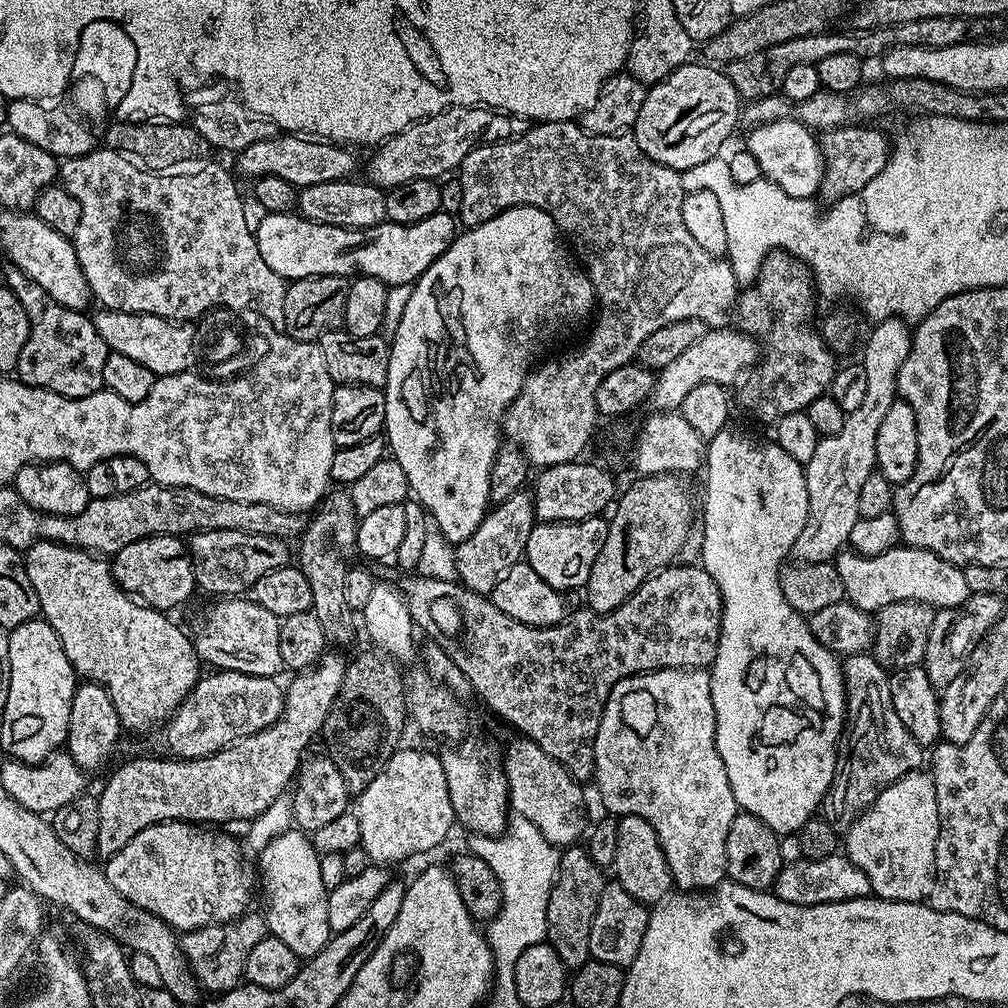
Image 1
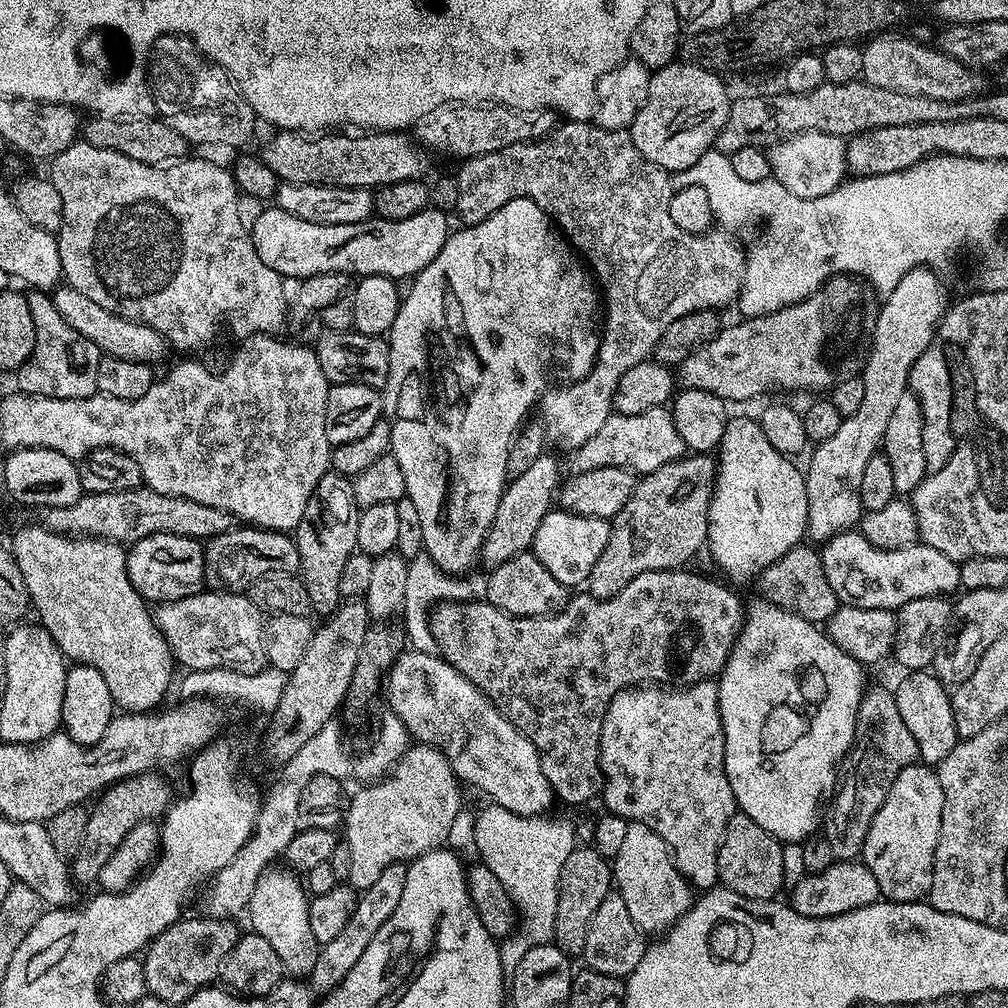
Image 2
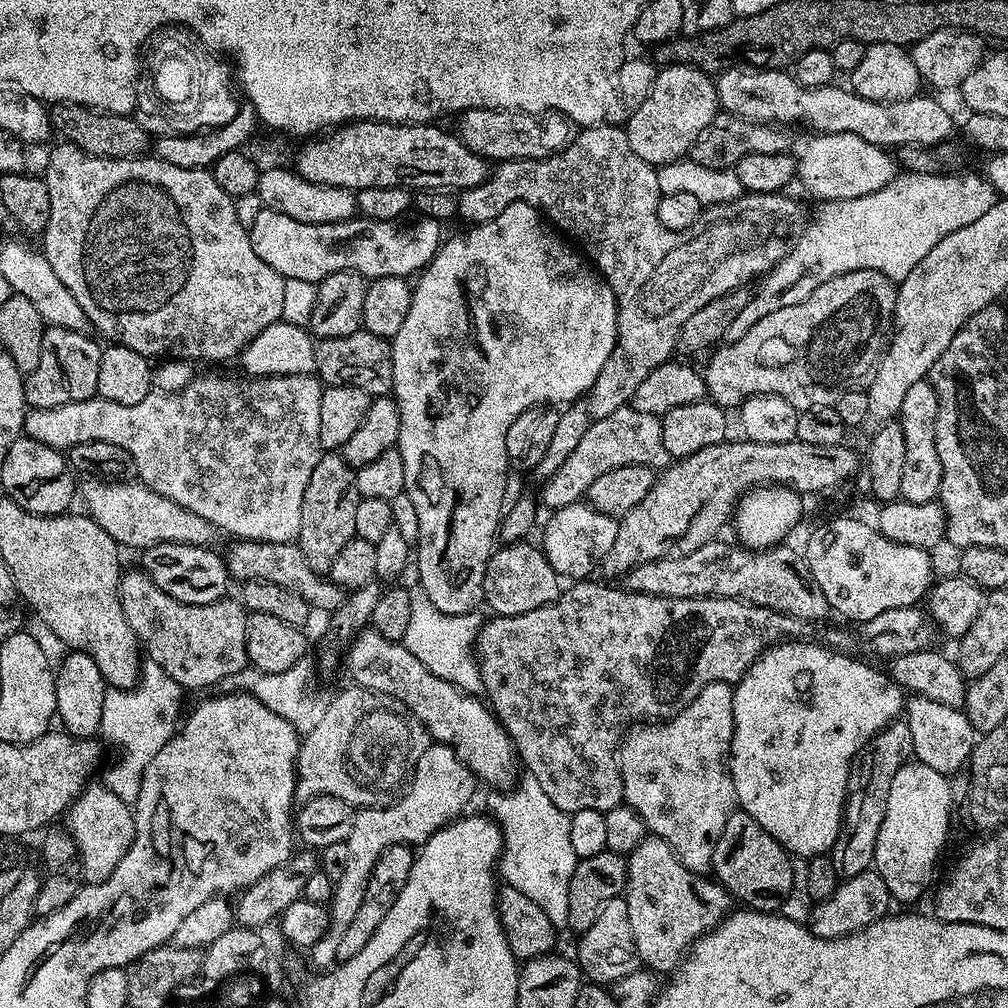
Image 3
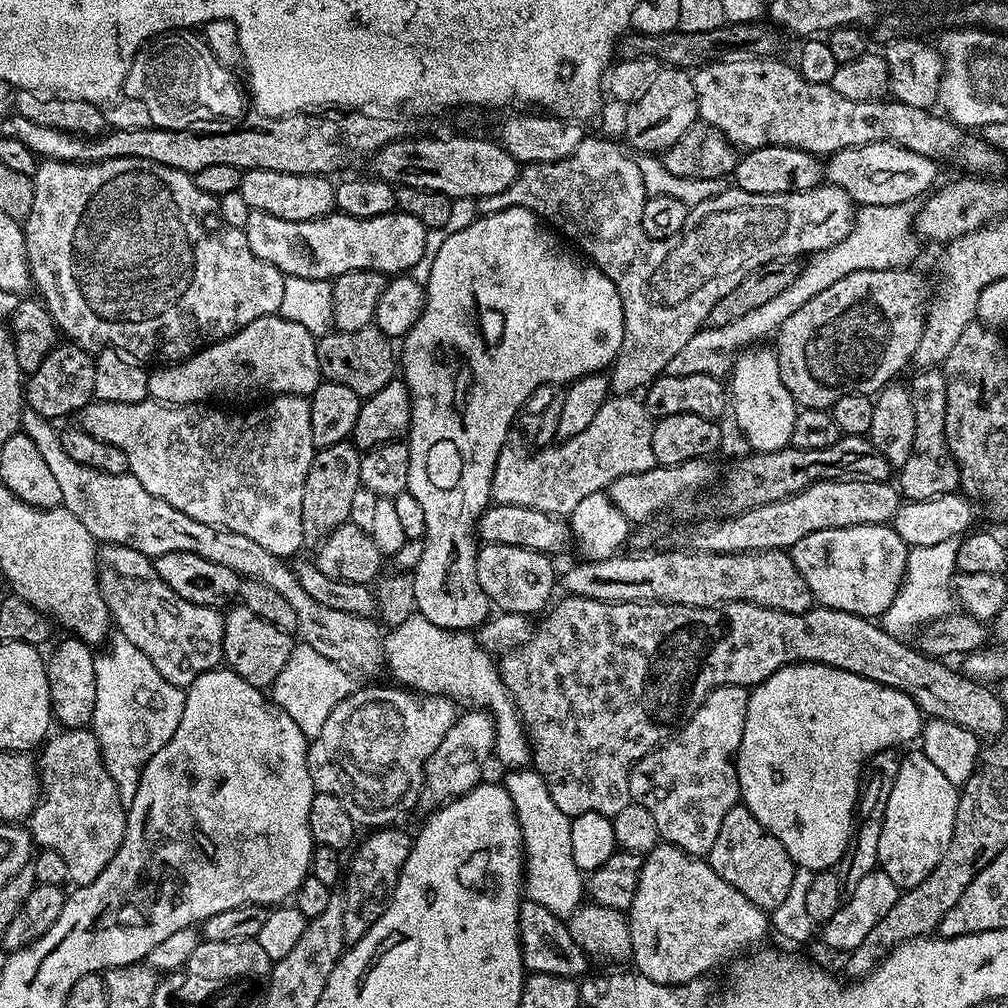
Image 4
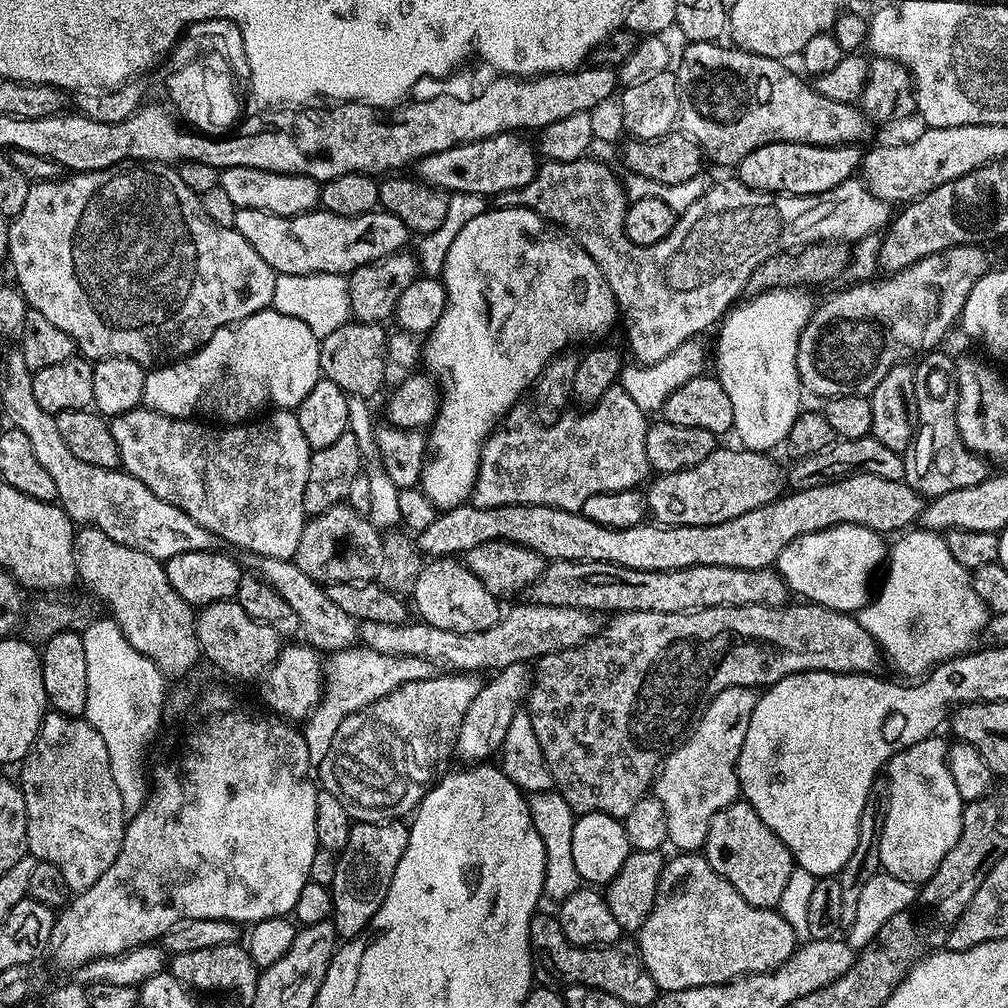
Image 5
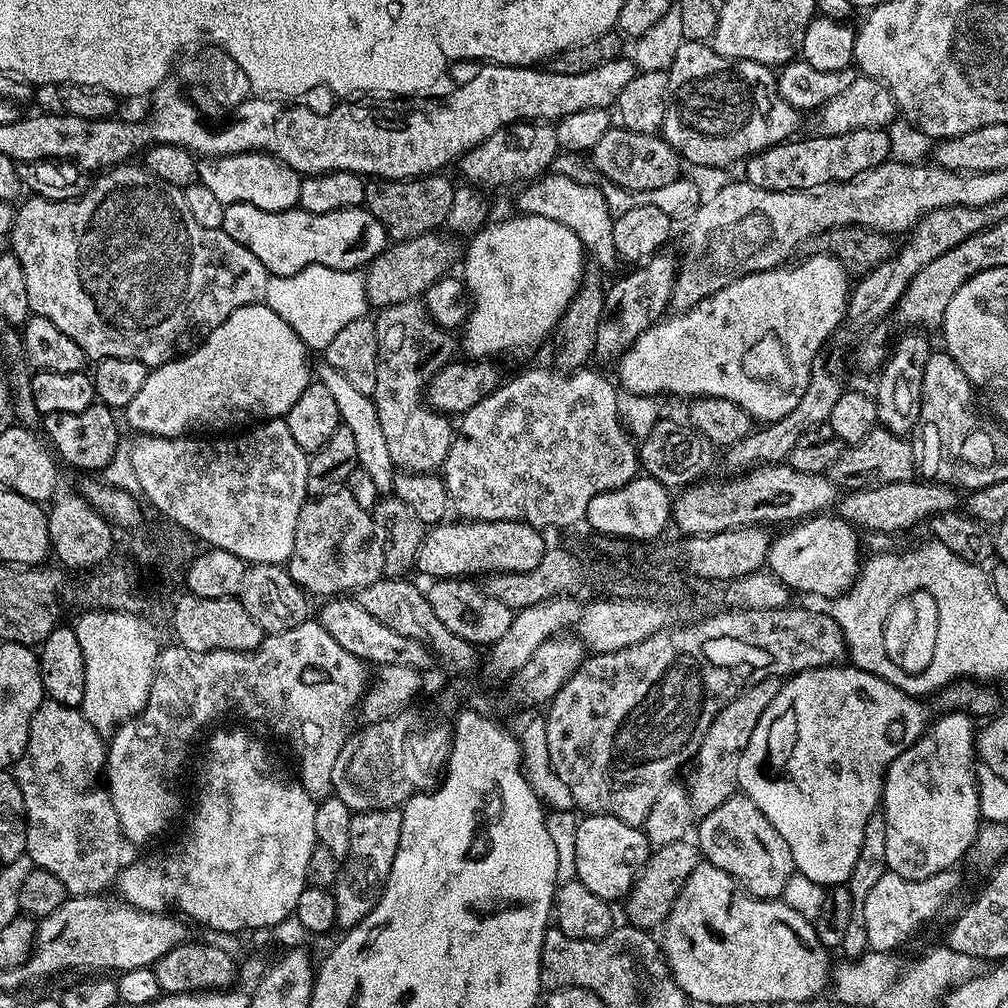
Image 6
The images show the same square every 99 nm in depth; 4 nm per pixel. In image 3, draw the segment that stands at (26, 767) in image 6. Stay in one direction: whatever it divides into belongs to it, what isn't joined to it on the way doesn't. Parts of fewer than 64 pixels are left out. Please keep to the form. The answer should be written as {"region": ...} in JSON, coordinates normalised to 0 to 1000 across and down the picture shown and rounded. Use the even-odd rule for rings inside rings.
{"region":[[[88,776],[78,790],[65,803],[65,824],[75,836],[79,868],[83,877],[99,877],[109,867],[113,867],[113,859],[121,855],[121,847],[129,843],[135,830],[135,807],[132,799],[121,796],[117,788],[109,788],[109,784],[101,776]]]}

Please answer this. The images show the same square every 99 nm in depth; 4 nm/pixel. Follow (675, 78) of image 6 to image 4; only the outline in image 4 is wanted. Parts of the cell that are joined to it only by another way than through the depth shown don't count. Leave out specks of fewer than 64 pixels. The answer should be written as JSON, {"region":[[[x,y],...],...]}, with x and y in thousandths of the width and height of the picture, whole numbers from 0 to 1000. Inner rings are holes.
{"region":[[[711,58],[701,63],[697,63],[695,67],[689,68],[686,72],[688,81],[688,89],[690,90],[690,110],[693,118],[697,122],[703,123],[706,127],[711,127],[723,141],[734,149],[745,149],[747,147],[759,147],[762,143],[775,143],[781,147],[794,147],[798,151],[805,151],[807,155],[820,157],[827,151],[834,151],[837,147],[846,147],[847,145],[859,145],[867,141],[879,141],[880,143],[890,143],[896,147],[907,149],[907,153],[915,153],[922,155],[925,159],[936,161],[941,159],[944,163],[949,163],[953,168],[953,172],[962,175],[979,175],[981,177],[991,177],[997,174],[996,159],[997,152],[991,151],[986,145],[982,145],[976,140],[975,134],[965,133],[963,130],[957,129],[951,123],[945,123],[943,119],[936,114],[924,115],[926,112],[920,107],[908,107],[907,105],[899,105],[884,97],[874,97],[872,99],[860,99],[859,101],[847,101],[843,97],[835,97],[835,93],[831,93],[831,89],[827,89],[824,83],[809,83],[808,81],[800,81],[800,77],[796,77],[796,73],[789,66],[786,67],[782,63],[777,63],[771,58],[738,58],[742,60],[722,60],[723,58]]]}

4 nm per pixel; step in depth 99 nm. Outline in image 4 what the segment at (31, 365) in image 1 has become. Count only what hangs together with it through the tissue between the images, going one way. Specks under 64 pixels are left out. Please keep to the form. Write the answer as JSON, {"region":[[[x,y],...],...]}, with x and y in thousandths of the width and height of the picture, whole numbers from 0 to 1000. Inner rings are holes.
{"region":[[[70,339],[57,340],[50,351],[46,351],[42,363],[38,363],[38,367],[27,374],[27,404],[53,419],[59,418],[59,413],[78,410],[79,406],[90,401],[93,396],[94,362],[92,350]]]}

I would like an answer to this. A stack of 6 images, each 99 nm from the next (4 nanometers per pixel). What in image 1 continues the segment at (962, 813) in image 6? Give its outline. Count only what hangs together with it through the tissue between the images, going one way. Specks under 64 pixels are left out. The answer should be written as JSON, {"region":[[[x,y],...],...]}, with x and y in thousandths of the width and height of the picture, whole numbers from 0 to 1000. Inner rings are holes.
{"region":[[[920,765],[891,772],[844,817],[835,837],[841,852],[863,871],[866,886],[875,893],[920,894],[929,874],[929,836],[933,826],[931,792]]]}

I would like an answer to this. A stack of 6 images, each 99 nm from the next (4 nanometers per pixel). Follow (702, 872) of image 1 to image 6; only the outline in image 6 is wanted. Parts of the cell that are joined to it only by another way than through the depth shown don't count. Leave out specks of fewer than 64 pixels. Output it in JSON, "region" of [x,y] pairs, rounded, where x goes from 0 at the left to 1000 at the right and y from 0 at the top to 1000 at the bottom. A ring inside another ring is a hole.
{"region":[[[761,671],[756,677],[748,677],[738,687],[733,687],[721,700],[706,714],[704,724],[690,746],[687,767],[681,773],[683,792],[688,803],[701,808],[707,806],[720,792],[724,792],[732,782],[732,756],[736,752],[736,744],[740,744],[740,736],[744,736],[744,728],[748,728],[748,720],[752,720],[752,712],[760,708],[760,700],[768,696],[768,688],[772,688],[776,678],[773,671]]]}

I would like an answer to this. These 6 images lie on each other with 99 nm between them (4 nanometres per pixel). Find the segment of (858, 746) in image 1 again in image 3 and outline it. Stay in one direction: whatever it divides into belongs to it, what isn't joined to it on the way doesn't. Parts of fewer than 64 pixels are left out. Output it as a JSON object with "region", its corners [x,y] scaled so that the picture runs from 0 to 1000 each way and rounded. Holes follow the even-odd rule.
{"region":[[[899,716],[882,718],[880,722],[876,722],[865,731],[856,750],[858,758],[846,757],[841,771],[841,792],[837,795],[837,815],[823,846],[828,865],[834,869],[834,872],[849,870],[866,858],[871,823],[875,823],[875,812],[879,812],[883,776],[887,776],[887,768],[891,768],[891,764],[896,758],[902,757],[905,750],[903,720]]]}

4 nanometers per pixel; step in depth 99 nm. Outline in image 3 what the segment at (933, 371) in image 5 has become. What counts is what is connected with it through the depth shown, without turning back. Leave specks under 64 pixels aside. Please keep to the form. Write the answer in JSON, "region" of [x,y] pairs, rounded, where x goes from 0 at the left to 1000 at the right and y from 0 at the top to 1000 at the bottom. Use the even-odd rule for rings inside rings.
{"region":[[[920,375],[907,379],[895,399],[891,414],[899,438],[899,455],[895,465],[893,495],[899,498],[923,498],[933,490],[935,458],[931,455],[931,438],[927,438],[927,423],[931,423],[931,391]]]}

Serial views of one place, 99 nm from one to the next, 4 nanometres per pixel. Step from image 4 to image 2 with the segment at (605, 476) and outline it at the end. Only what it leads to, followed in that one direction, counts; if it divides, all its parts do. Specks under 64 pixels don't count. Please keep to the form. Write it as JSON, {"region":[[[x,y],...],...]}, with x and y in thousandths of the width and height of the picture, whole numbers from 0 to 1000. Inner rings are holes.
{"region":[[[662,404],[641,407],[641,411],[625,411],[624,413],[608,411],[603,414],[601,419],[597,419],[597,427],[593,427],[593,431],[589,431],[589,435],[585,435],[566,449],[566,467],[572,469],[597,462],[613,462],[614,464],[622,464],[628,470],[638,470],[648,468],[665,458],[676,455],[680,448],[677,431],[673,431],[673,423],[669,423],[669,415]]]}

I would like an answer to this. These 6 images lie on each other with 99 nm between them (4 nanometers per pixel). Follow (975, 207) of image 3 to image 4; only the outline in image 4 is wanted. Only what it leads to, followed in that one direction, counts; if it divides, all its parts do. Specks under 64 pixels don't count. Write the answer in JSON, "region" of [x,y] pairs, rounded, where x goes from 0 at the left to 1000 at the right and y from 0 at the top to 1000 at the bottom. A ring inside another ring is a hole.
{"region":[[[904,201],[884,202],[883,204],[856,203],[850,209],[849,219],[845,221],[843,232],[839,232],[839,236],[835,236],[835,240],[831,240],[819,248],[805,251],[801,255],[802,262],[800,258],[794,267],[792,276],[788,276],[788,280],[784,280],[784,284],[780,284],[780,288],[776,288],[776,292],[772,292],[772,296],[764,296],[764,300],[760,300],[760,304],[752,304],[752,308],[744,308],[744,312],[732,315],[732,319],[724,319],[724,323],[719,325],[701,323],[695,325],[688,331],[688,335],[685,335],[685,339],[681,339],[681,343],[677,343],[677,347],[673,347],[673,351],[669,351],[669,355],[665,355],[662,372],[700,371],[711,375],[721,374],[726,368],[728,354],[731,350],[749,339],[757,338],[754,337],[757,333],[765,334],[773,326],[774,321],[780,319],[780,315],[784,315],[784,312],[788,312],[788,308],[792,308],[797,302],[804,300],[804,296],[808,296],[808,292],[815,292],[815,288],[827,284],[827,280],[831,280],[831,276],[839,276],[839,272],[847,272],[851,268],[902,265],[909,254],[909,242],[911,243],[911,235],[907,229],[907,206],[905,205]]]}

